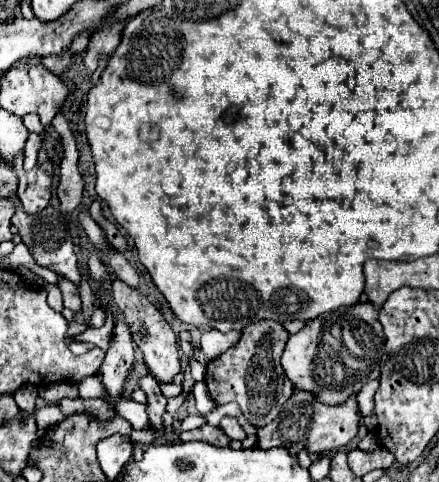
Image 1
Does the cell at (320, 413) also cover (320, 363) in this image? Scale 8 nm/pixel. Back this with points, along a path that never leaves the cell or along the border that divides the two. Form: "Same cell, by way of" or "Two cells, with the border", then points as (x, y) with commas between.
Two cells, with the border (294, 393), (311, 392), (322, 404), (327, 405), (343, 404), (343, 401), (356, 395)

